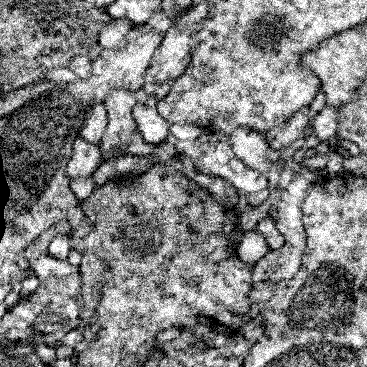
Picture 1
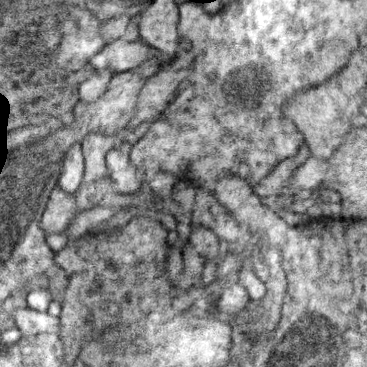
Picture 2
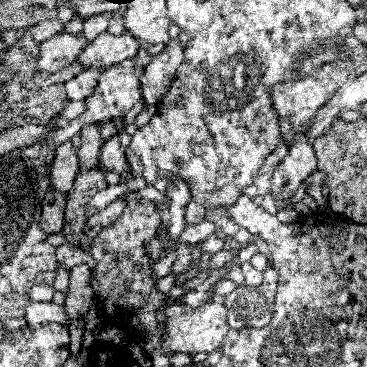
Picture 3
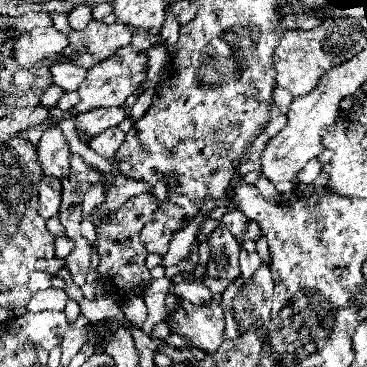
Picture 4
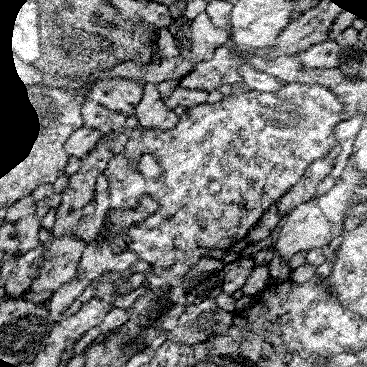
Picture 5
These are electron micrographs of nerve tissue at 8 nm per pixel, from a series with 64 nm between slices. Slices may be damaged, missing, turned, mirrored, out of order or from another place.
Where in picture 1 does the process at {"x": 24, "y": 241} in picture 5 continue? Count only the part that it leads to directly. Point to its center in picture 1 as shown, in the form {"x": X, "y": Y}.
{"x": 42, "y": 264}

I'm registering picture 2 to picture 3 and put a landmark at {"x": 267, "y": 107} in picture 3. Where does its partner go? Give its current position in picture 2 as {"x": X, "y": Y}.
{"x": 283, "y": 112}

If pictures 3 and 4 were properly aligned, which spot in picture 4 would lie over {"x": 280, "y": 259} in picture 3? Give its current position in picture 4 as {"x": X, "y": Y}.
{"x": 273, "y": 237}

